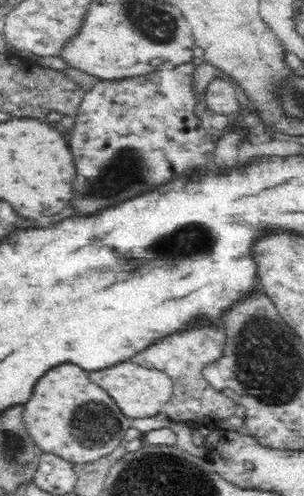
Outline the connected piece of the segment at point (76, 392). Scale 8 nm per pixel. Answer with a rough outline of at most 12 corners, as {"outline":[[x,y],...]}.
{"outline":[[55,366],[24,404],[23,422],[42,452],[70,463],[96,462],[120,445],[82,447],[64,425],[109,393],[86,370]]}

